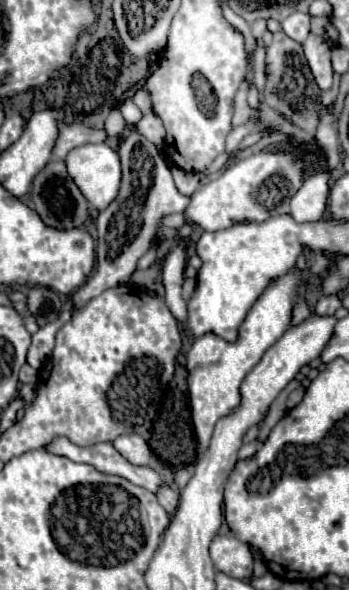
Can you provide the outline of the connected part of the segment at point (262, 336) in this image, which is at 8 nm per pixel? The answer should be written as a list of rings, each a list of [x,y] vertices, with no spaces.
[[[313,253],[309,271],[293,269],[285,273],[283,277],[275,279],[273,285],[263,291],[263,295],[251,307],[245,323],[241,325],[239,339],[235,343],[227,343],[221,337],[207,333],[191,345],[187,353],[187,371],[189,371],[187,385],[189,385],[189,401],[191,401],[191,413],[193,413],[193,425],[195,425],[195,433],[199,441],[199,451],[205,451],[209,447],[209,439],[217,419],[229,415],[231,409],[239,405],[241,401],[239,385],[243,377],[259,363],[263,353],[289,329],[293,297],[295,297],[299,281],[305,281],[309,273],[323,277],[331,271],[333,271],[333,261],[327,259],[323,253]]]

